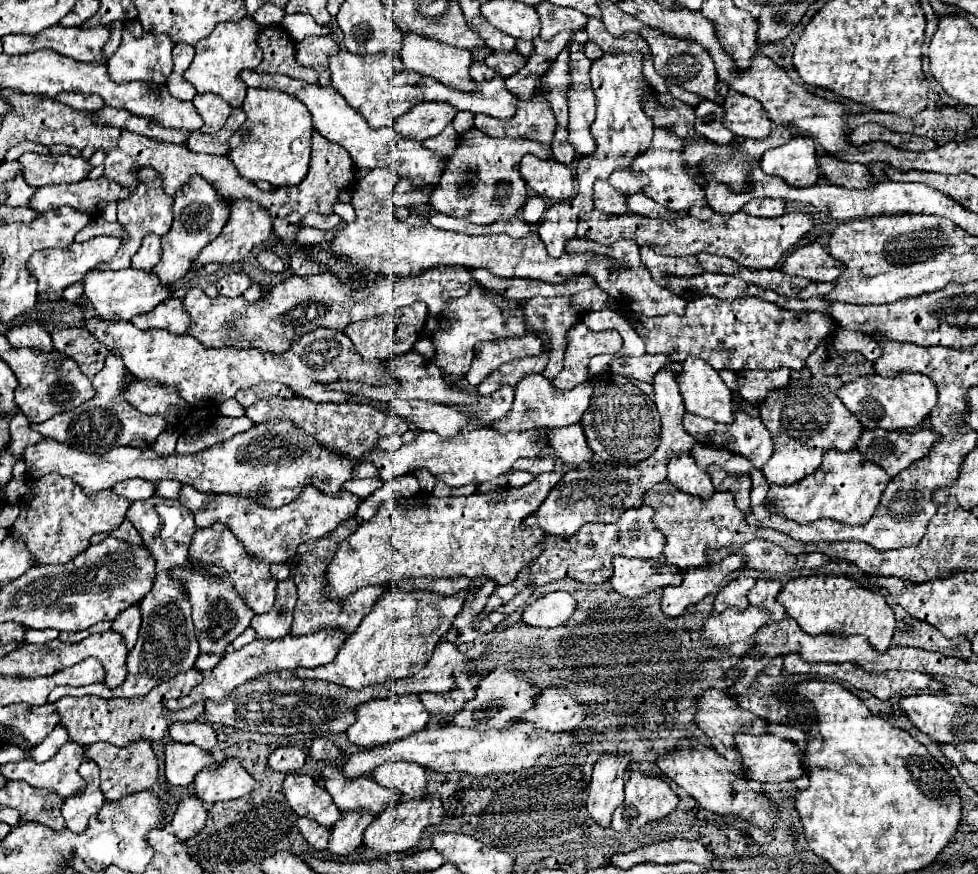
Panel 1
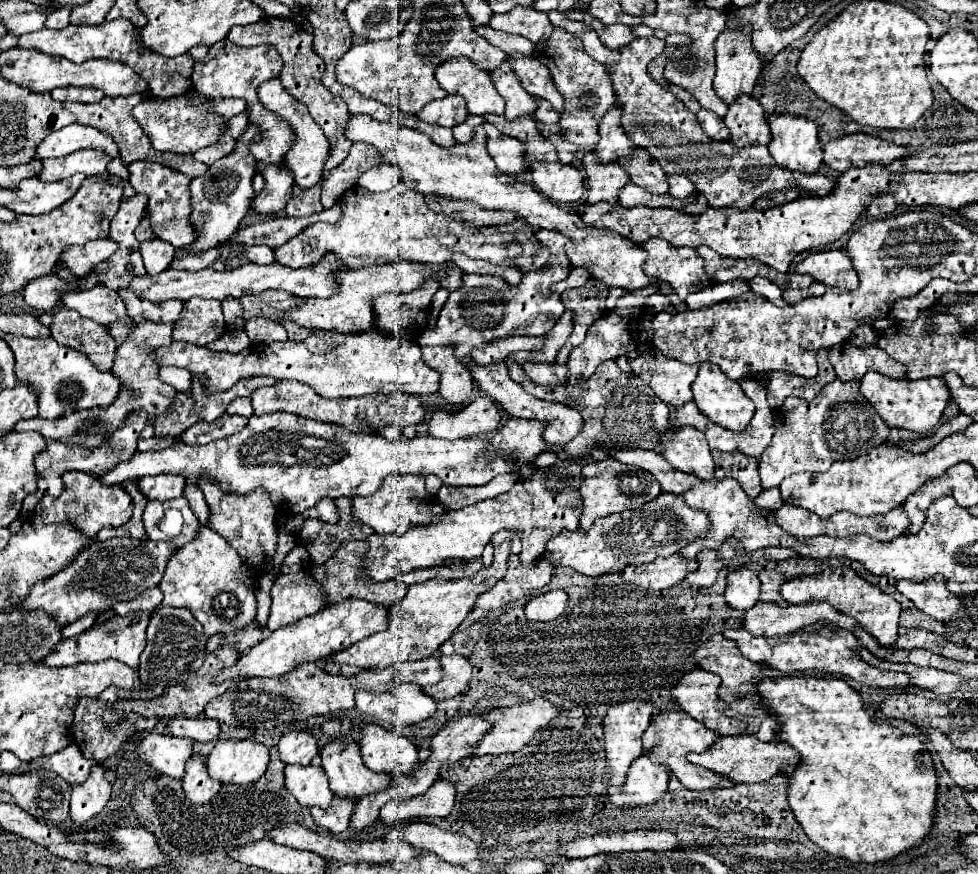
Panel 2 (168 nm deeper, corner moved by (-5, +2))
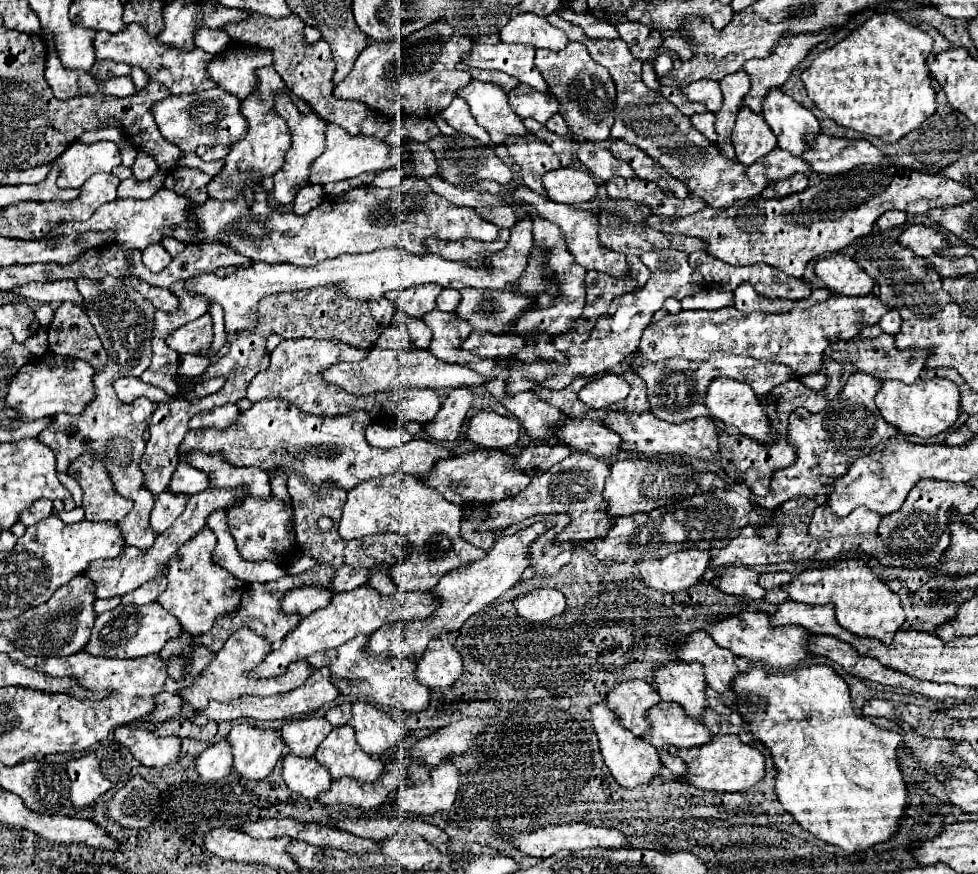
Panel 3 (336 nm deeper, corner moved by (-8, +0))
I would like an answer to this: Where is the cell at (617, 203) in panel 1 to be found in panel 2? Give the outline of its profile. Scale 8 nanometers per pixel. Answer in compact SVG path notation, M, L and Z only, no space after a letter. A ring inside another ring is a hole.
M586 153L582 163L584 167L588 169L588 201L590 203L598 203L598 201L608 201L608 203L616 203L618 201L618 191L614 189L620 189L624 187L622 181L630 181L628 179L628 173L620 169L618 165L618 171L614 169L616 163L610 163L610 165L602 165L598 163L600 159L594 155L594 153ZM604 175L610 175L610 179L606 179ZM618 175L618 179L616 179Z

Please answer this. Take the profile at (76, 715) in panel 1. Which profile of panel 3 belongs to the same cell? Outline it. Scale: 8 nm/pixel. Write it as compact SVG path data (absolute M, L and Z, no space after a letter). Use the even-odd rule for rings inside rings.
M241 627L239 631L235 631L225 645L221 647L221 651L215 653L215 657L211 659L211 663L203 669L203 673L197 677L197 681L191 687L185 687L183 691L179 691L181 699L193 709L193 711L201 711L205 709L205 705L215 699L215 701L233 701L241 695L275 695L275 693L285 693L291 691L295 687L299 687L311 673L311 667L305 663L293 663L289 665L287 673L281 677L273 677L273 679L249 679L247 671L251 671L257 663L263 661L263 657L271 651L271 645L259 637L255 631Z

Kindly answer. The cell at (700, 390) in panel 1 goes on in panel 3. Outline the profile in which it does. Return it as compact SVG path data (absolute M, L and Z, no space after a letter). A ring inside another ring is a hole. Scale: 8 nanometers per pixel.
M725 377L713 379L705 393L705 407L709 409L711 417L723 421L725 425L737 427L741 431L741 435L747 435L759 443L771 443L775 439L771 433L771 427L769 427L769 419L757 399L757 395L753 393L753 389L747 383L741 383L735 379L725 379Z

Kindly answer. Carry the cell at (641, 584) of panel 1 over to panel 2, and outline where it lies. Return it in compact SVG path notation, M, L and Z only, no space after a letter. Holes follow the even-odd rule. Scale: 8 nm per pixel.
M670 555L670 557L658 557L652 563L646 565L628 565L624 569L624 579L646 589L668 589L678 585L688 573L698 569L698 561L684 557L684 555Z

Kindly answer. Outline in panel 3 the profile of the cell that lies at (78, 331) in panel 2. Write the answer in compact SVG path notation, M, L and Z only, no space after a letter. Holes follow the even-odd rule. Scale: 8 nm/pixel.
M61 303L49 325L49 349L57 355L73 355L87 361L95 371L103 369L107 353L87 313L73 303Z

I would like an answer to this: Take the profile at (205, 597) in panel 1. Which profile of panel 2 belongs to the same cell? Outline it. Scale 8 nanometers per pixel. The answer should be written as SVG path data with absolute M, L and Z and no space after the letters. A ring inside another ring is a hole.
M202 527L190 543L180 547L170 557L160 581L160 589L164 593L162 605L188 609L194 619L202 623L208 637L242 629L256 617L254 581L248 577L248 571L236 549L210 527Z

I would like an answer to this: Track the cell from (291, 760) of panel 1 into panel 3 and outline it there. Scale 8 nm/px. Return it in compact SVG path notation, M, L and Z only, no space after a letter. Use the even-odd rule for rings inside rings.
M293 719L281 727L285 745L293 755L313 757L317 745L331 733L327 719Z

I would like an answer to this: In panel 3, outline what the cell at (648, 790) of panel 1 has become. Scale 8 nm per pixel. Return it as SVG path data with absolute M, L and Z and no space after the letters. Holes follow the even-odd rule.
M599 703L591 707L591 715L593 715L593 727L601 745L601 753L603 753L603 761L609 767L611 775L615 777L615 781L625 787L625 789L635 789L639 785L647 785L653 777L659 775L659 769L663 767L659 753L655 751L653 745L645 743L641 737L635 737L631 731L621 729L621 725L617 725L613 711L607 707L607 703Z

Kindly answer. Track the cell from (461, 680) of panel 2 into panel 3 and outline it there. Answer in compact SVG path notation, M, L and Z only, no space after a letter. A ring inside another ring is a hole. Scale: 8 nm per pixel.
M435 639L427 645L427 651L417 661L415 677L429 689L447 689L463 671L461 655L447 639Z

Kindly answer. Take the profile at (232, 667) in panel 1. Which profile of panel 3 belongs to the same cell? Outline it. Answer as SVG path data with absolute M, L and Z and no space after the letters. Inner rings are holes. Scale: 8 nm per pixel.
M361 585L353 591L347 593L335 593L333 601L325 607L319 609L317 613L311 613L309 617L301 619L301 623L289 631L283 641L279 641L279 647L269 651L269 657L253 669L253 677L277 677L285 673L285 669L293 661L305 661L309 655L317 651L327 651L333 647L343 645L345 641L357 637L357 635L371 635L379 627L395 623L395 621L413 621L413 619L423 619L429 617L437 607L437 601L433 599L431 591L401 591L397 597L387 597L377 593L369 585Z

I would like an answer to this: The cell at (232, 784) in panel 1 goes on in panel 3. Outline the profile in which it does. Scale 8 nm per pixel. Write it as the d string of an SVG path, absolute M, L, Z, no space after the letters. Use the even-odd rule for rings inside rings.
M245 723L235 725L229 731L227 741L235 759L233 769L251 781L265 779L285 749L285 743L273 729L255 729Z

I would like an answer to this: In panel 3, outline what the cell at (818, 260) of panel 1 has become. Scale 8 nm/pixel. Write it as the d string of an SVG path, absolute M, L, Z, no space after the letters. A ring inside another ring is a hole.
M843 253L831 255L815 263L815 275L823 285L839 295L867 295L873 289L873 279Z

